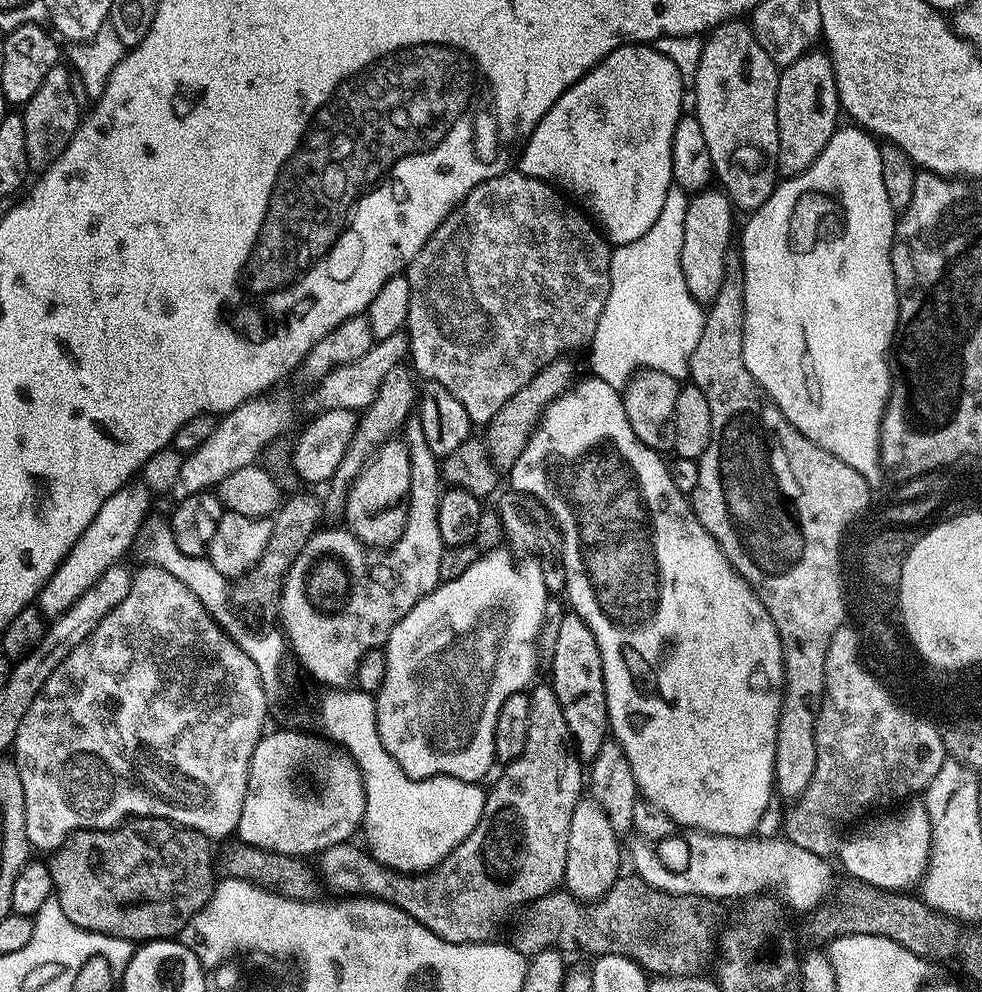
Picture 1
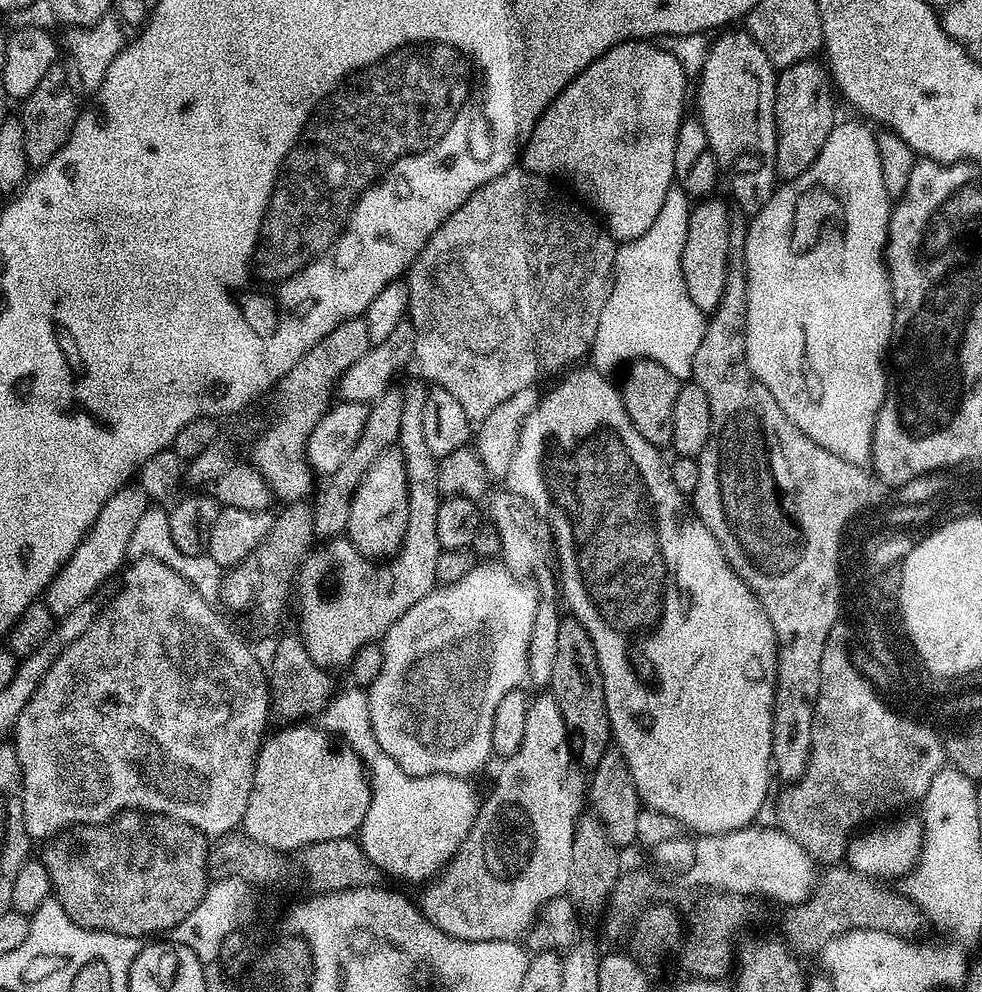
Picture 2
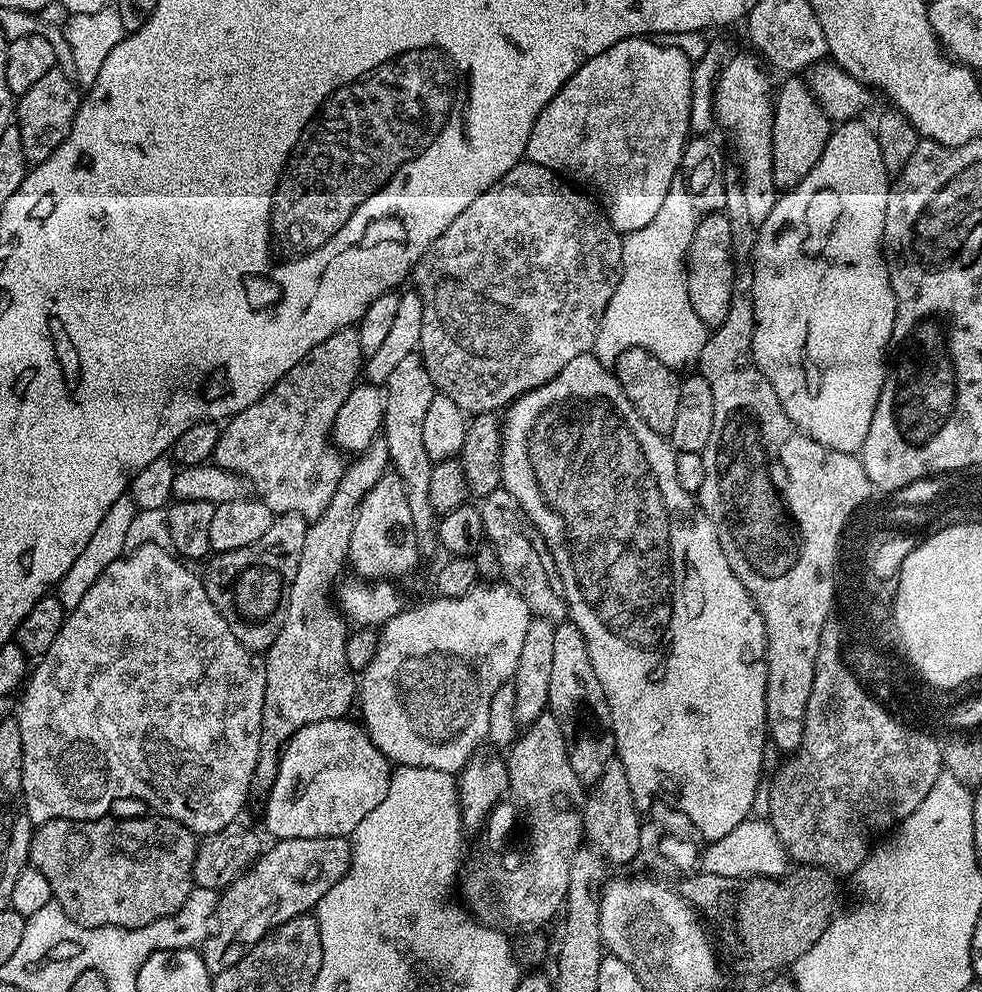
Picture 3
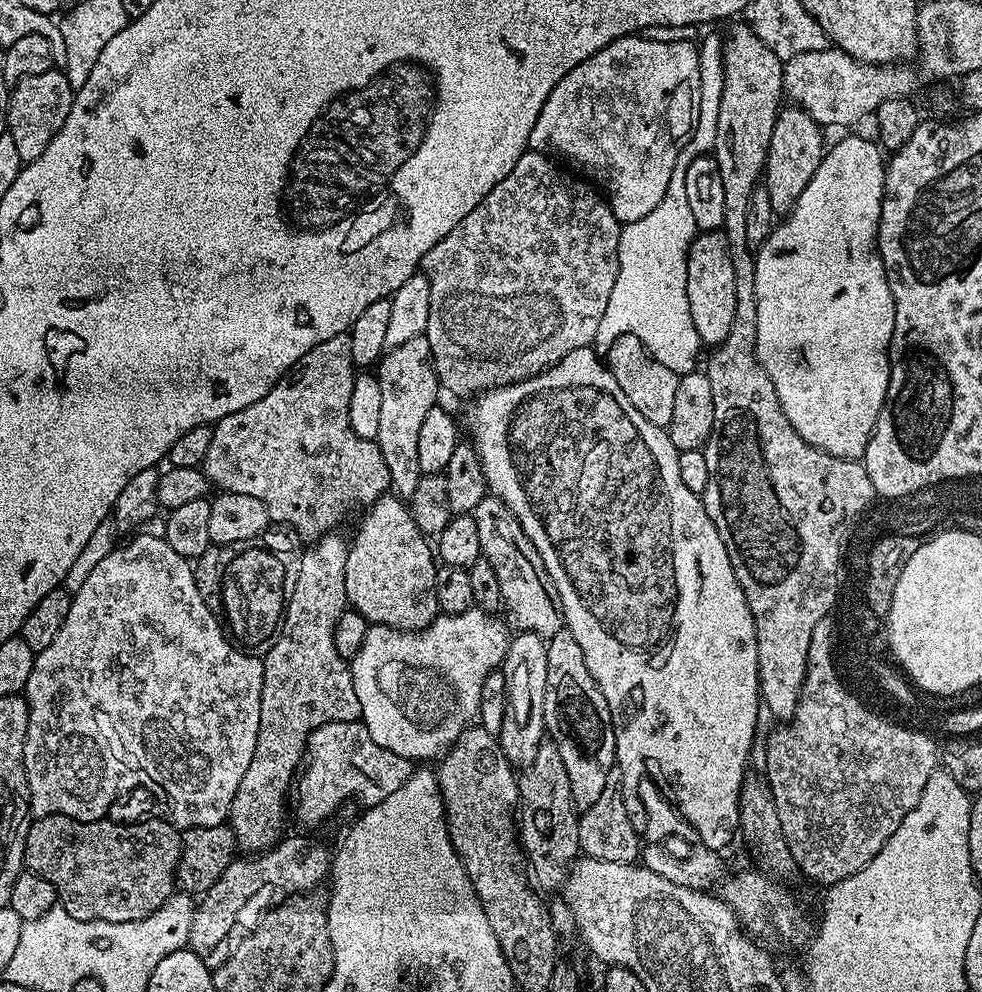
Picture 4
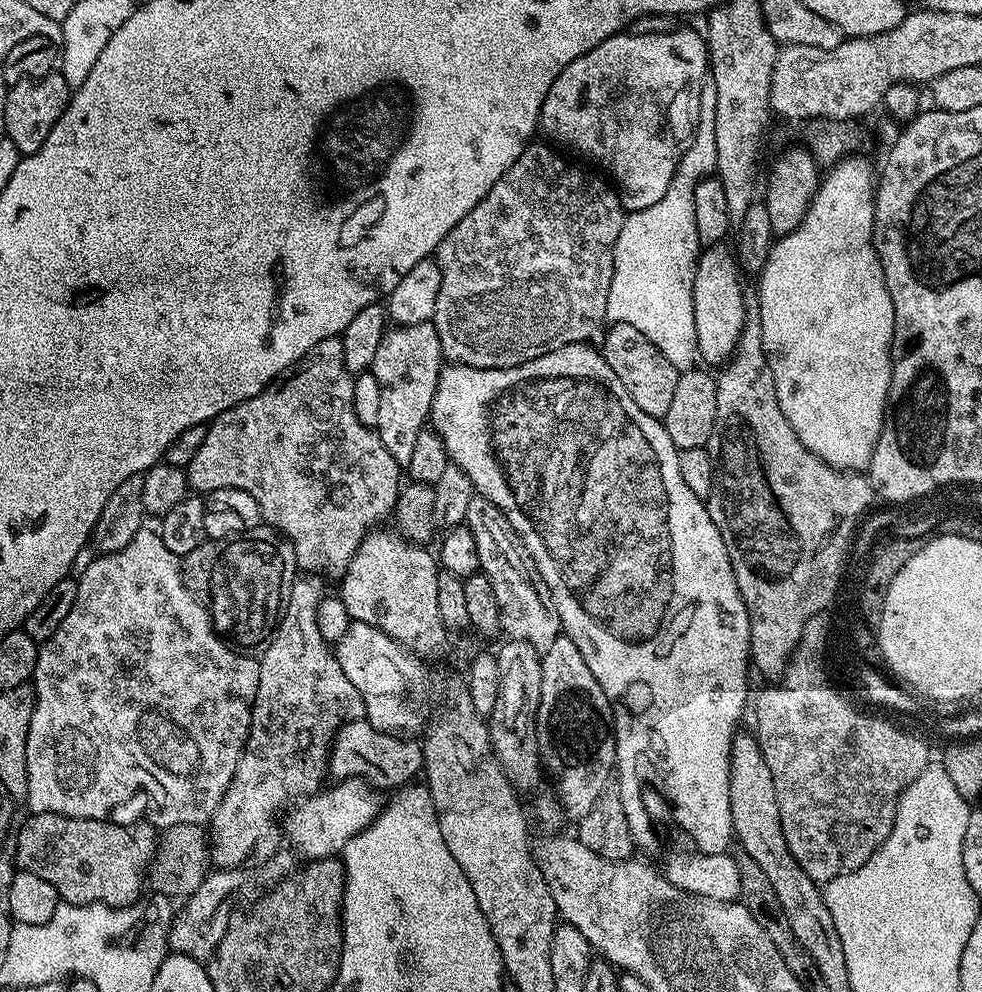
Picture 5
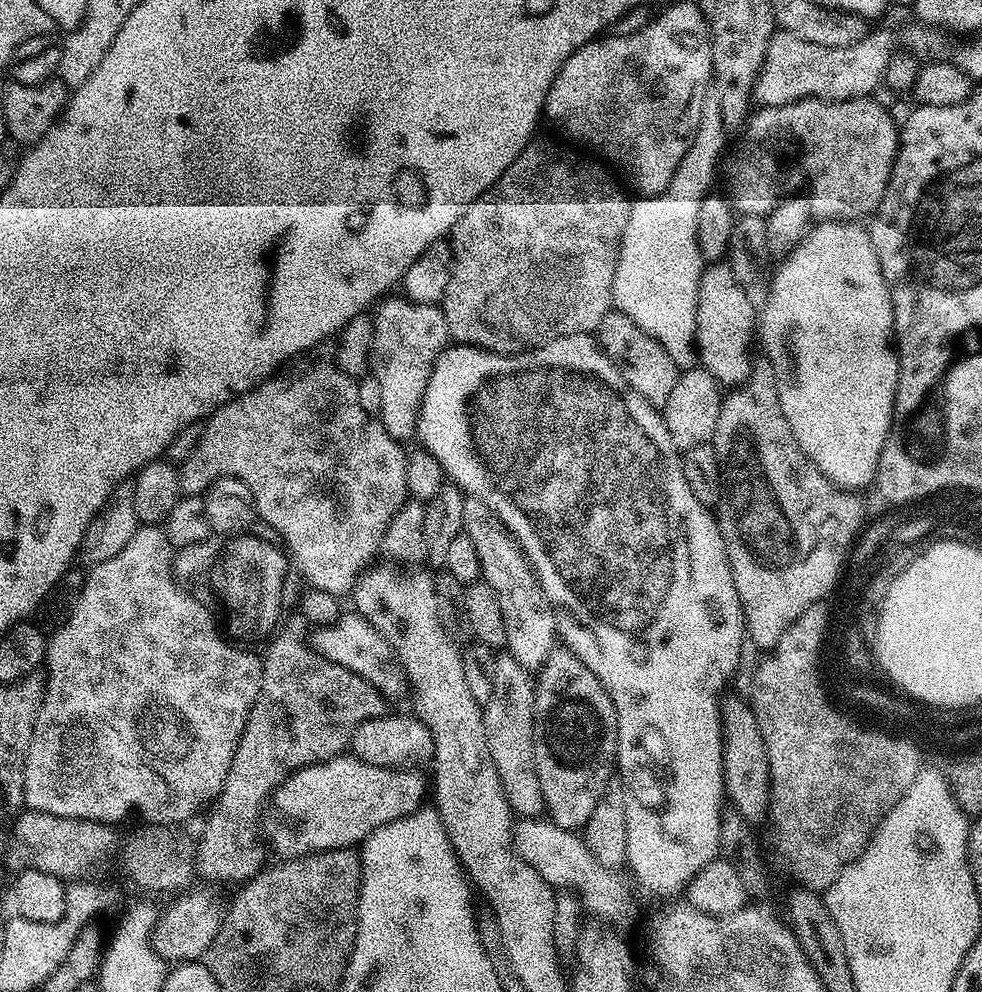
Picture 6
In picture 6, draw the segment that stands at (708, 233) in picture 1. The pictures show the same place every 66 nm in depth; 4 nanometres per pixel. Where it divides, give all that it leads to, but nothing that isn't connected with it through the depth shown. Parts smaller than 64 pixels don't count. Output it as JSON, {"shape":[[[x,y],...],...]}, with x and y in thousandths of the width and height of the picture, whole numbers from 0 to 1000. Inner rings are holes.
{"shape":[[[725,264],[714,273],[711,284],[711,313],[709,314],[709,353],[712,370],[719,372],[734,389],[756,386],[766,371],[767,360],[762,359],[762,350],[768,347],[768,336],[772,331],[772,310],[762,299],[763,291],[747,280],[747,272],[739,264]]]}

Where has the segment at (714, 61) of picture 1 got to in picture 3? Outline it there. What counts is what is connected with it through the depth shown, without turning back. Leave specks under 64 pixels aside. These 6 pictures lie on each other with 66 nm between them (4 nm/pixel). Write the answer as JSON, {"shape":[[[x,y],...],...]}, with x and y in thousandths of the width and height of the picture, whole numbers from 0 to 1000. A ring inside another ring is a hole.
{"shape":[[[769,55],[749,56],[738,64],[729,82],[729,120],[728,124],[741,129],[741,137],[749,141],[754,152],[752,177],[764,224],[773,228],[784,220],[792,191],[788,183],[786,166],[786,110],[787,100],[782,97],[782,77],[778,74],[779,66]]]}

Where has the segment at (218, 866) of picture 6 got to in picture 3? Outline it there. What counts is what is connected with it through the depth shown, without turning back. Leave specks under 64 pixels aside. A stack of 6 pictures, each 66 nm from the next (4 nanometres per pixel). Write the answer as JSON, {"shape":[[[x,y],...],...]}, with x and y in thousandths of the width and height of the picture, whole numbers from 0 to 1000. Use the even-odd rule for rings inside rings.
{"shape":[[[384,442],[375,449],[373,455],[366,457],[363,464],[351,471],[348,482],[344,486],[344,494],[340,494],[340,502],[336,502],[336,510],[328,514],[328,518],[317,525],[312,534],[312,546],[308,546],[308,558],[303,563],[301,578],[293,591],[293,600],[289,611],[289,626],[285,632],[283,643],[273,652],[269,661],[271,671],[271,700],[267,708],[267,740],[265,741],[265,755],[263,768],[257,781],[258,791],[262,795],[276,794],[281,777],[285,771],[285,759],[295,743],[308,732],[316,728],[329,726],[344,726],[355,721],[354,717],[360,714],[365,706],[365,685],[360,674],[352,667],[350,646],[352,636],[334,618],[334,609],[330,600],[334,597],[334,588],[346,577],[346,572],[351,572],[354,555],[356,554],[356,538],[360,535],[360,522],[365,522],[365,510],[369,502],[380,492],[392,476],[396,475],[395,455],[390,442]]]}

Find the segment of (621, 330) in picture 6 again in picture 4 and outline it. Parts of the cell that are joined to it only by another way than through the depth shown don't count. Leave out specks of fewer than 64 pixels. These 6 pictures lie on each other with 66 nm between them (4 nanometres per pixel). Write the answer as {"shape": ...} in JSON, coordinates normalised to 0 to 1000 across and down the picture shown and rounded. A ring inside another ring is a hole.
{"shape":[[[633,337],[621,349],[617,356],[617,366],[621,377],[625,377],[625,385],[633,389],[633,397],[642,401],[642,406],[658,425],[666,425],[666,429],[679,432],[682,420],[686,418],[686,400],[690,394],[692,380],[686,377],[686,373],[674,369],[670,361],[658,353],[658,349],[646,337]]]}

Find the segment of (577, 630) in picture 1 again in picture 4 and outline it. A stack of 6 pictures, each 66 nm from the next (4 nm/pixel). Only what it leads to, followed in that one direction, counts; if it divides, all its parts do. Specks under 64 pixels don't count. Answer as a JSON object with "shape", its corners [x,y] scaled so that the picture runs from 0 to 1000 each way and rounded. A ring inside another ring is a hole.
{"shape":[[[571,635],[556,647],[556,716],[554,717],[554,736],[557,745],[568,756],[572,763],[572,772],[576,772],[576,784],[580,784],[580,800],[585,804],[588,816],[594,817],[605,813],[613,796],[617,796],[617,784],[621,776],[627,773],[627,745],[621,712],[617,712],[617,704],[613,704],[613,696],[609,696],[609,688],[597,675],[597,663],[593,663],[593,651],[589,651],[585,639]]]}

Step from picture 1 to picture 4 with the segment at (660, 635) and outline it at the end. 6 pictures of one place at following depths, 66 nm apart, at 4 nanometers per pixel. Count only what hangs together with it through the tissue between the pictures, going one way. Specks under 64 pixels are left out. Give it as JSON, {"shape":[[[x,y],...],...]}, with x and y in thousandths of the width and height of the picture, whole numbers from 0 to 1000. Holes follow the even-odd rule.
{"shape":[[[602,350],[580,353],[576,361],[555,371],[547,379],[524,383],[521,387],[512,387],[510,391],[499,391],[496,395],[488,396],[481,405],[481,412],[477,415],[477,435],[481,439],[479,447],[493,475],[493,486],[500,499],[511,502],[511,506],[519,510],[532,534],[536,534],[536,542],[544,546],[544,554],[548,554],[552,563],[555,578],[572,614],[576,636],[585,639],[589,651],[593,651],[597,675],[601,675],[605,688],[609,688],[609,696],[613,696],[613,704],[617,704],[617,712],[621,712],[627,745],[627,773],[631,775],[631,795],[637,808],[637,821],[642,821],[642,829],[649,837],[656,834],[650,788],[660,783],[711,839],[713,851],[718,856],[739,854],[752,843],[754,797],[763,777],[762,761],[770,746],[770,729],[774,726],[774,718],[776,722],[772,639],[764,611],[760,607],[760,599],[743,571],[743,558],[739,558],[739,550],[727,526],[723,526],[723,518],[719,518],[716,503],[702,494],[690,479],[692,457],[688,455],[686,446],[682,446],[677,432],[666,429],[666,425],[658,425],[658,421],[646,413],[642,401],[633,397],[633,389],[625,385],[625,377],[621,377],[618,366]]]}

